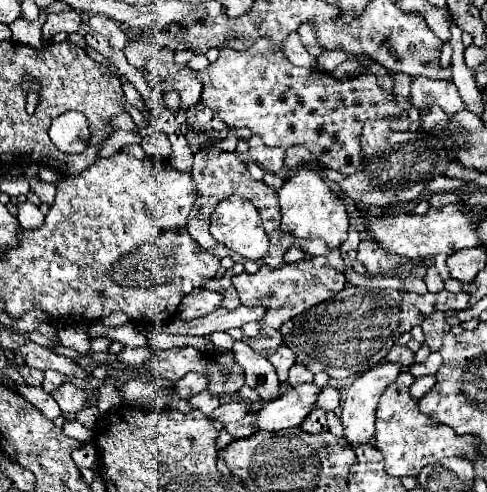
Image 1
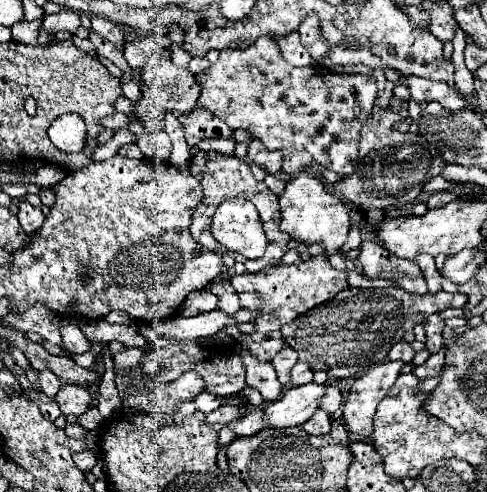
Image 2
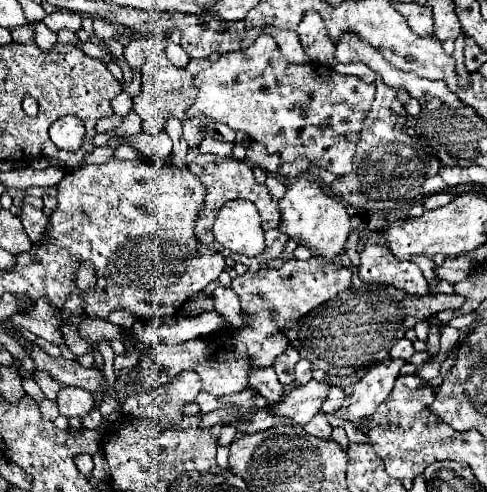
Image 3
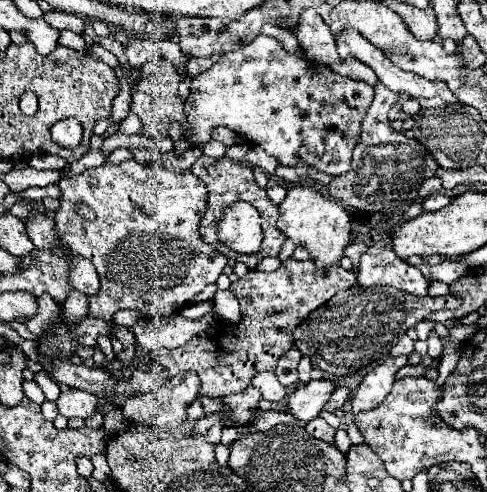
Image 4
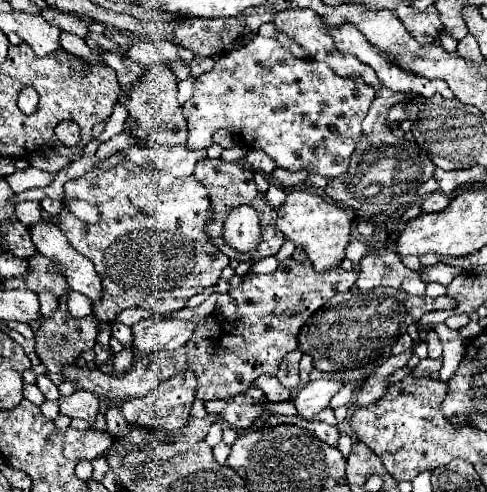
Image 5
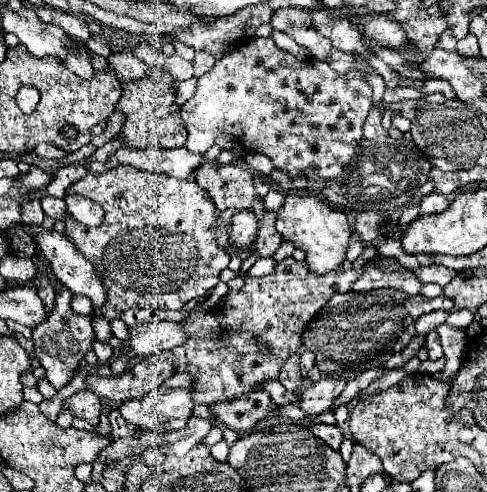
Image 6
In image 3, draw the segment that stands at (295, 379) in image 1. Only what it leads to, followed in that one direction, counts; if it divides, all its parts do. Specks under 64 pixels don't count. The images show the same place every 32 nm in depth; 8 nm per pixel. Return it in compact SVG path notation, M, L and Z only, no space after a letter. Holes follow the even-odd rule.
M302 358L296 364L296 382L298 384L306 384L308 380L312 380L312 368L310 368L310 362L306 358Z

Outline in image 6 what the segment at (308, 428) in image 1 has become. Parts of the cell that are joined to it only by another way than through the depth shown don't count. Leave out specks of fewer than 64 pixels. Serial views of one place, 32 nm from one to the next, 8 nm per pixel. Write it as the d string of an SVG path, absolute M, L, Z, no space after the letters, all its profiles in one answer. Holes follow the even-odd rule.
M312 424L312 426L310 426L310 432L312 432L314 436L318 436L318 438L322 438L322 440L324 440L330 448L334 448L336 452L340 450L340 444L342 444L344 436L342 436L342 432L340 432L338 426L330 426L330 424Z

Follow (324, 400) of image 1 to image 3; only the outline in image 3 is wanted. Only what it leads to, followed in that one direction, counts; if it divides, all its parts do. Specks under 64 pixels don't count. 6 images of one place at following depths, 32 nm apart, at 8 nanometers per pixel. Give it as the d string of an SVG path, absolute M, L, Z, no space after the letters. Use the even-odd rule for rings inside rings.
M334 386L334 388L332 388L332 392L330 392L328 396L330 396L330 398L328 398L328 402L324 402L324 404L322 404L322 412L326 412L326 414L334 414L336 410L340 410L340 408L342 408L346 394L344 394L344 390L342 390L342 388Z

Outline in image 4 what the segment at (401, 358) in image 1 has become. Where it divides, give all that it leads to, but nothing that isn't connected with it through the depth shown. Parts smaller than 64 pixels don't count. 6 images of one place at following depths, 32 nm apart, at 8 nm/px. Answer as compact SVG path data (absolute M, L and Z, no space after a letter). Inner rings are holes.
M404 336L398 340L398 344L392 348L392 356L400 356L400 352L404 352L406 356L410 356L414 352L414 342L410 336Z

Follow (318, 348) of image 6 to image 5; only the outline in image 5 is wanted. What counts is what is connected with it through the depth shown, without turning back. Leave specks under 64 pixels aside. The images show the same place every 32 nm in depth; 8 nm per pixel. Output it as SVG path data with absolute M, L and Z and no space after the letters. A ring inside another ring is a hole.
M350 288L350 292L338 292L320 308L308 324L298 334L300 350L314 356L314 366L322 372L348 372L348 370L368 370L368 366L380 366L390 354L392 346L398 340L400 334L406 332L410 324L416 324L422 314L434 312L434 310L454 310L456 302L450 296L438 296L438 298L426 298L426 296L410 296L402 290L394 288L376 288L368 292L356 292L356 288Z

